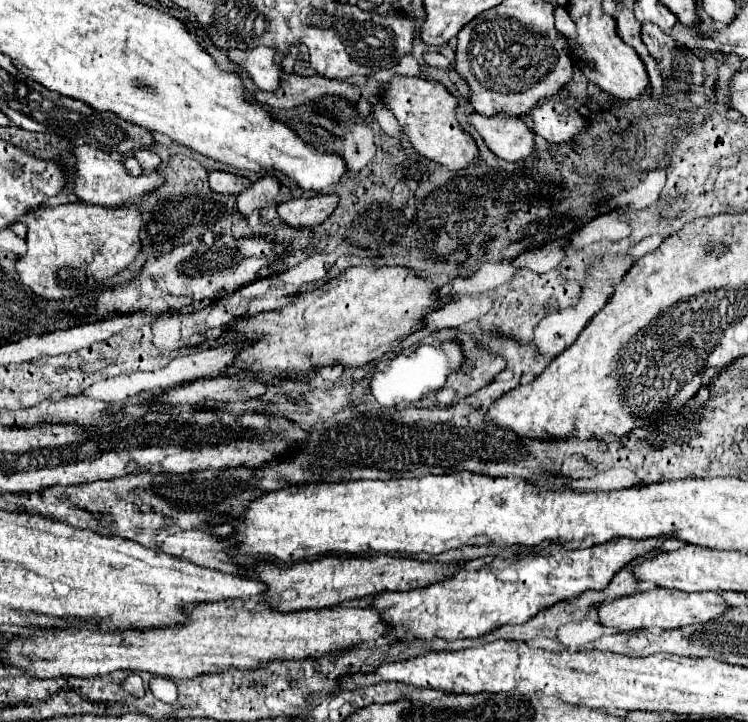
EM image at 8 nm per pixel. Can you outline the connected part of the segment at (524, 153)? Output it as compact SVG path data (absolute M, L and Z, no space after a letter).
M473 112L471 122L483 136L489 150L495 152L499 158L517 162L535 154L533 130L521 118L507 114L481 116Z

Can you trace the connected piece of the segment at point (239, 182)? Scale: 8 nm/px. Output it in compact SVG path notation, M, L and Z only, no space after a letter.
M209 172L209 182L211 182L211 190L217 194L227 194L227 196L237 196L241 194L241 190L249 188L249 180L229 174L229 172Z

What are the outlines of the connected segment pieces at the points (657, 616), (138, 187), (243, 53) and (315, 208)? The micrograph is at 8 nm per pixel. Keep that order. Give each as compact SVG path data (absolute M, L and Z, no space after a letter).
M653 588L647 592L637 592L631 596L617 598L613 602L603 602L597 606L597 616L603 626L617 628L621 632L635 632L645 628L681 628L689 624L703 624L727 610L727 604L717 592L681 592L667 588Z
M75 146L73 148L77 156L77 174L75 174L75 194L87 202L87 204L99 204L99 206L125 206L133 202L135 198L141 198L143 194L149 194L151 190L157 190L161 182L165 182L157 172L131 176L125 170L123 162L113 160L107 152L95 150L91 146Z
M257 46L253 50L229 50L229 58L233 62L237 62L239 66L243 66L243 70L255 80L259 90L267 90L273 92L277 90L277 86L281 86L283 82L283 60L287 58L287 54L275 62L275 56L279 52L267 46Z
M311 196L295 198L277 206L279 218L291 228L315 228L323 224L337 206L337 196Z

